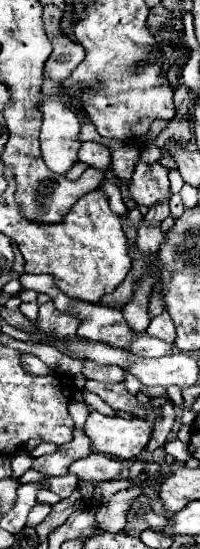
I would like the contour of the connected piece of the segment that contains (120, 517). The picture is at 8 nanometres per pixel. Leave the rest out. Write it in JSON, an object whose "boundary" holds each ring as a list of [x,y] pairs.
{"boundary":[[[135,485],[127,491],[119,491],[109,503],[101,503],[95,513],[95,527],[109,533],[121,533],[127,525],[127,513],[135,499],[141,495],[143,485]]]}

